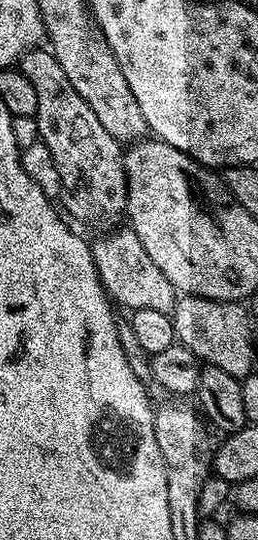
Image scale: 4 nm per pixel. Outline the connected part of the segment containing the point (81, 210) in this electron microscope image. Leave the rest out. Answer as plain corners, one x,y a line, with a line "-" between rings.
46,47
32,48
17,62
17,67
21,74
25,74
25,78
29,78
37,93
37,114
34,118
39,127
39,139
49,146
53,163
61,174
58,199
63,200
62,211
72,221
80,220
83,224
99,228
95,230
114,229
124,219
127,210
127,175
123,165
124,149
120,141
115,140
113,134
105,130
105,126
101,126
97,114
89,110
89,102
85,102
85,98
73,90
69,78
65,78
65,70
61,70
61,62
57,62
57,58

